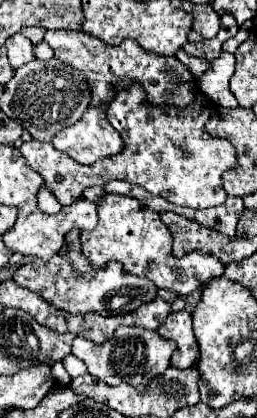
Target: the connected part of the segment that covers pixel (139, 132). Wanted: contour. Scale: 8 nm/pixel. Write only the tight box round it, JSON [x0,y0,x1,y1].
[20,85,236,209]

